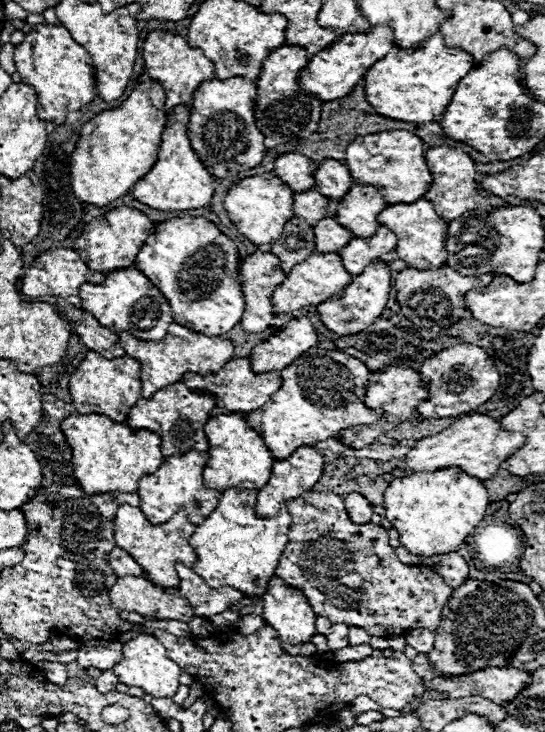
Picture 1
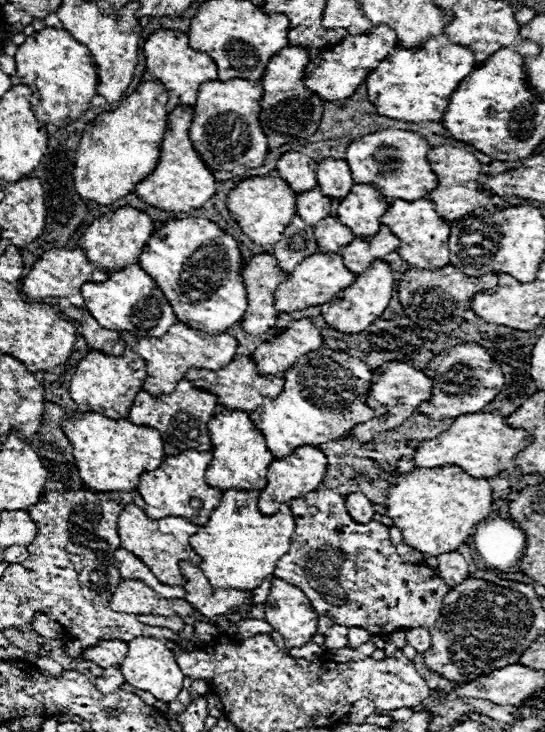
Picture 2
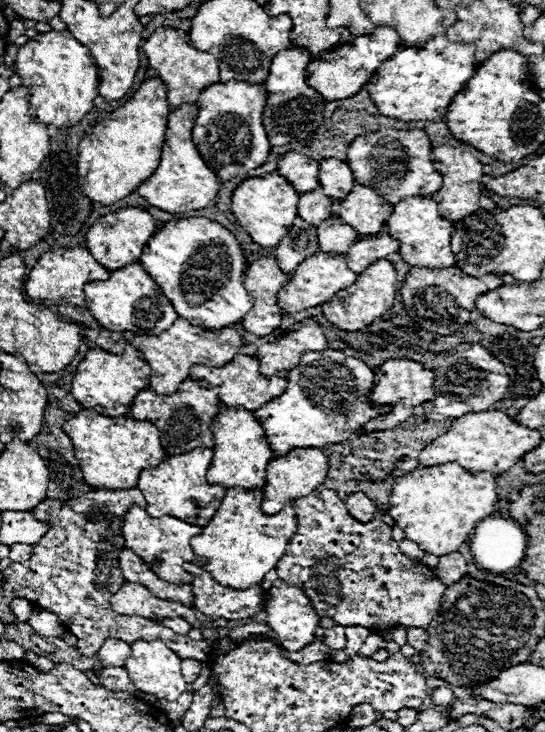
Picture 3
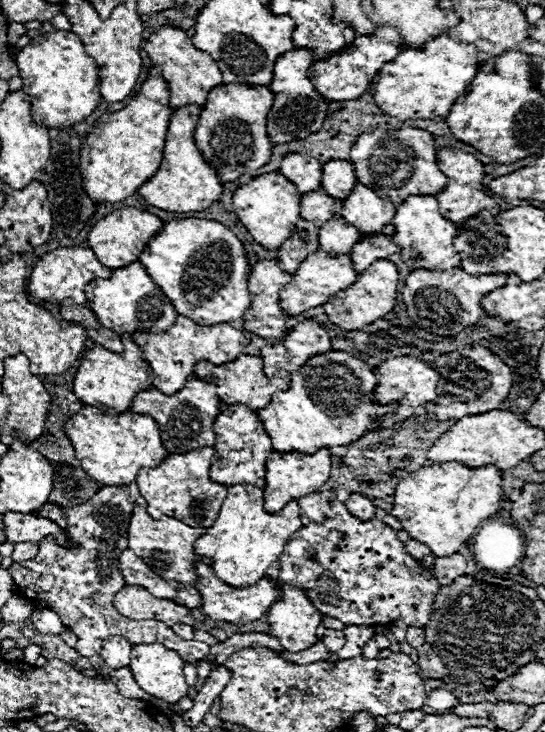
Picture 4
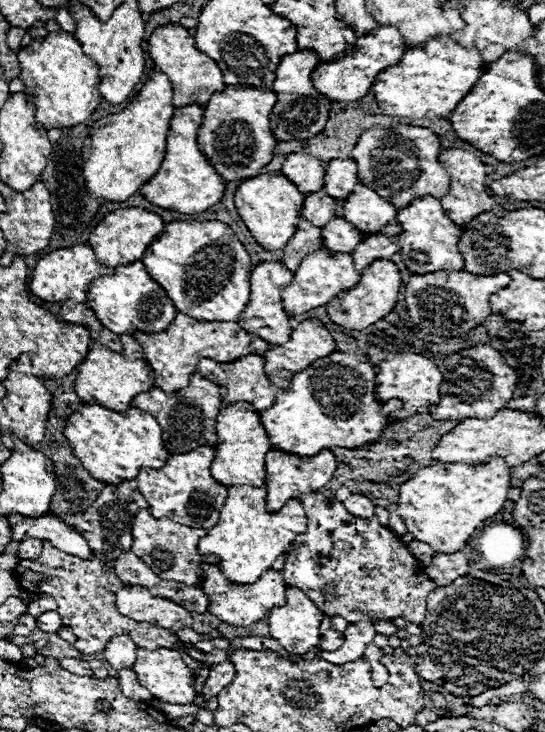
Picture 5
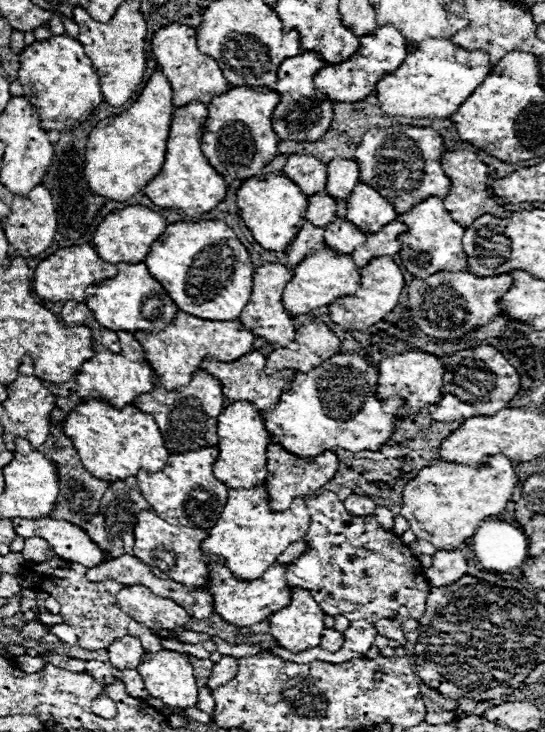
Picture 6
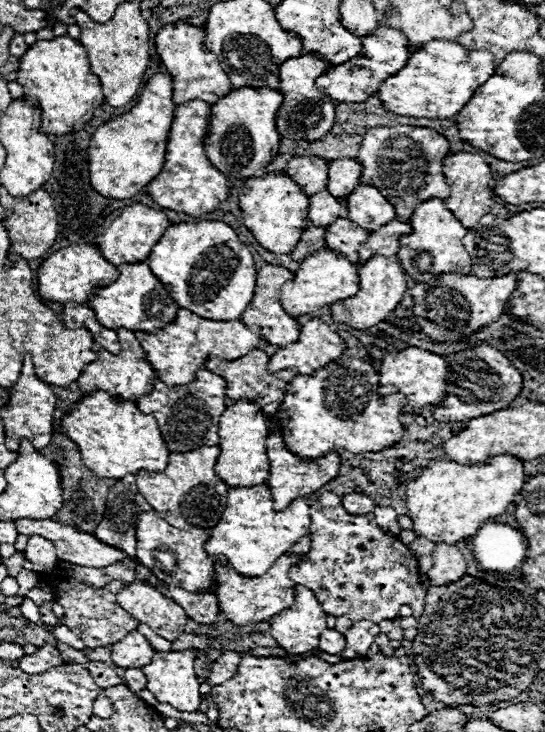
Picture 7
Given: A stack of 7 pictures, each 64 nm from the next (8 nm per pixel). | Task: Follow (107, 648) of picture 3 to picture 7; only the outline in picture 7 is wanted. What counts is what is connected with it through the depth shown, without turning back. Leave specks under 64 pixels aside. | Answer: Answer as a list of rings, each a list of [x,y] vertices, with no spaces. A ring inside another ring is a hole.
[[[132,632],[112,644],[112,662],[120,668],[142,668],[152,660],[152,654],[154,650],[140,632]]]

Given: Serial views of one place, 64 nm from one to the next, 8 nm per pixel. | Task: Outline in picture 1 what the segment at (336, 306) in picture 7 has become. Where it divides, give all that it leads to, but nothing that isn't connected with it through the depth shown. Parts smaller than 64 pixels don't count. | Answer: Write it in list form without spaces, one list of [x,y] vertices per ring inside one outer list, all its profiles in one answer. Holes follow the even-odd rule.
[[[376,260],[376,262],[368,264],[362,274],[354,276],[350,286],[346,286],[340,294],[336,294],[336,300],[340,300],[342,304],[334,304],[334,296],[332,296],[330,300],[316,306],[320,320],[336,336],[352,336],[356,332],[362,332],[382,314],[382,310],[388,302],[388,296],[390,296],[390,288],[392,288],[390,268],[386,262]]]

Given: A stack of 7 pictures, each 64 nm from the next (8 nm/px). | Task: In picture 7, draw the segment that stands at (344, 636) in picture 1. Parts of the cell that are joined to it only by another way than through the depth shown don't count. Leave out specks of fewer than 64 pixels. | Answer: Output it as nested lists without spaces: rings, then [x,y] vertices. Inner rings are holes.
[[[326,628],[326,630],[322,632],[322,636],[320,636],[320,646],[318,646],[322,652],[338,654],[338,652],[344,650],[344,646],[346,646],[346,638],[344,638],[344,634],[340,634],[338,630]]]

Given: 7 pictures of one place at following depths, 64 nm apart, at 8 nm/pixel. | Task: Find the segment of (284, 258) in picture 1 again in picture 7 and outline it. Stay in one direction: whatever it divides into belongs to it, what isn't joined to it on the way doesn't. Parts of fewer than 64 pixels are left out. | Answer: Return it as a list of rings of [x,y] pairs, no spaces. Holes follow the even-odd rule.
[[[308,224],[308,228],[304,228],[304,234],[302,234],[300,242],[298,242],[298,244],[296,244],[296,248],[290,252],[292,260],[302,262],[302,260],[304,260],[306,256],[310,256],[312,252],[326,248],[324,234],[326,234],[326,230],[324,230],[324,228],[316,228],[316,226]]]

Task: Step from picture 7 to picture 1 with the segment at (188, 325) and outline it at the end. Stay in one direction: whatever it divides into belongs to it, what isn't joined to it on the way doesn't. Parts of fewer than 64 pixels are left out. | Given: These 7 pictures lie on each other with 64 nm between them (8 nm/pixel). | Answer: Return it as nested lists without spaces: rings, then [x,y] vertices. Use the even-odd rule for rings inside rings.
[[[172,322],[172,328],[168,330],[168,336],[160,342],[136,340],[134,336],[128,336],[128,332],[120,334],[120,342],[124,346],[124,352],[140,362],[140,380],[142,380],[140,394],[144,398],[150,398],[160,388],[180,382],[186,372],[196,372],[202,376],[216,374],[228,360],[232,360],[232,352],[234,352],[234,346],[230,340],[222,340],[220,336],[204,336],[174,322]]]

